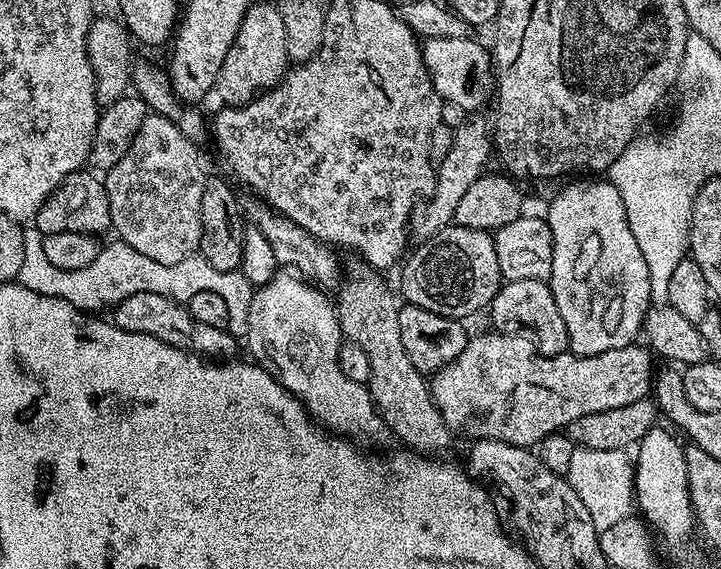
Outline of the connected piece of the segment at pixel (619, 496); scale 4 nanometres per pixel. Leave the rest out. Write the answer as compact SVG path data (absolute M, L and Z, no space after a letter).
M577 446L565 479L590 511L597 531L612 529L635 509L635 461L627 449L590 450Z

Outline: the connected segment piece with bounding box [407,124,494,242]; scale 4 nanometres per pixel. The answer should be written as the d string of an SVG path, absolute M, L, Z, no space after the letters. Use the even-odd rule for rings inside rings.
M464 124L454 131L454 142L450 146L450 154L436 168L436 185L430 198L416 205L408 217L408 231L411 239L416 242L429 240L436 232L449 227L456 219L458 202L462 194L466 194L466 186L478 182L478 178L485 175L488 164L488 154L494 148L494 140L490 135L490 128L484 124Z

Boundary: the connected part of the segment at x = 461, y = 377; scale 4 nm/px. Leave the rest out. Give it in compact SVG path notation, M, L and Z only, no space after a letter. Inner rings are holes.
M495 330L489 331L489 333L489 336L473 335L469 339L466 350L462 350L462 354L458 354L458 358L454 358L454 362L450 362L445 368L440 369L430 380L434 402L446 422L446 426L457 437L469 436L469 441L472 442L477 440L497 440L498 442L513 444L519 448L532 448L539 445L540 441L546 439L551 432L567 429L568 425L578 422L578 418L586 418L586 414L598 414L602 410L616 410L618 406L630 406L630 402L638 402L645 399L653 391L654 371L652 372L652 359L654 359L654 356L647 347L644 347L645 349L639 348L639 343L633 342L621 348L611 348L597 356L573 356L571 351L566 351L551 357L543 356L536 349L536 341L527 335L505 334Z

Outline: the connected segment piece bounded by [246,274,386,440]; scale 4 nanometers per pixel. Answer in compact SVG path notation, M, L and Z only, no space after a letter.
M273 274L265 284L259 285L252 293L250 326L246 337L248 352L252 355L249 357L261 368L265 368L291 396L300 399L300 403L307 408L308 415L329 433L345 438L365 436L368 440L374 439L380 431L385 431L386 425L367 387L358 382L350 382L350 378L346 378L346 374L342 374L338 366L342 333L335 303L331 299L327 300L328 296L316 284L301 279L296 274L280 275Z

